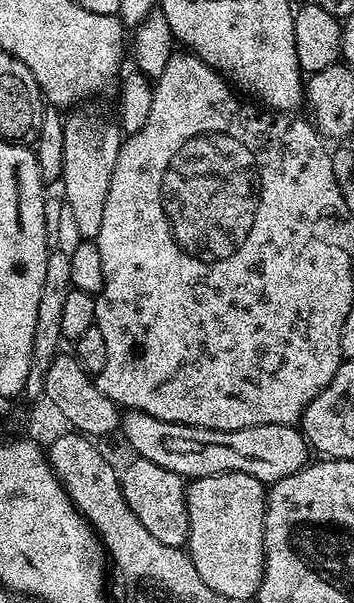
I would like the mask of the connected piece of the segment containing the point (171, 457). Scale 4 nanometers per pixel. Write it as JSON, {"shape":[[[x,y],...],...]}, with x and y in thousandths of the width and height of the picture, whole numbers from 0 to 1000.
{"shape":[[[353,680],[339,715],[393,760],[435,765],[435,771],[458,771],[458,778],[480,778],[480,784],[503,784],[531,798],[681,781],[740,803],[766,804],[819,784],[842,784],[876,765],[870,731],[825,705],[718,705],[630,715],[483,701],[424,692],[424,685]]]}

